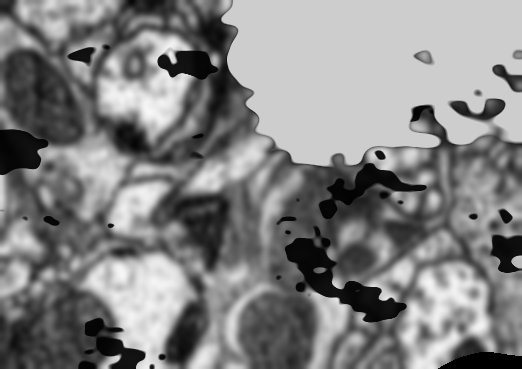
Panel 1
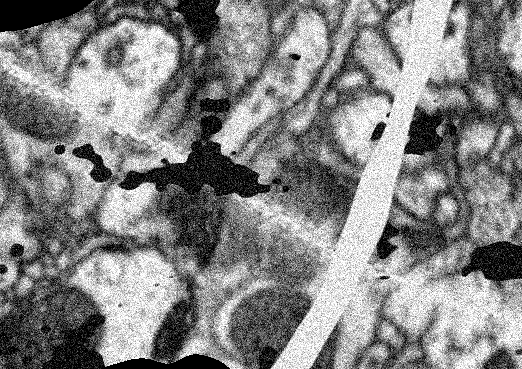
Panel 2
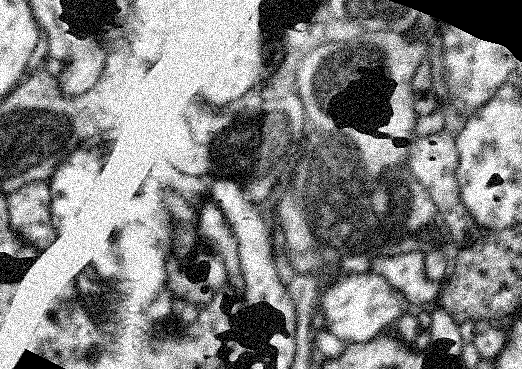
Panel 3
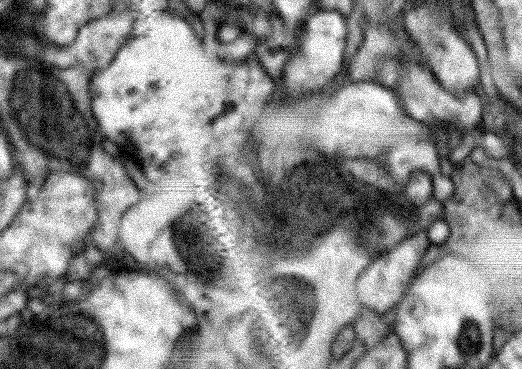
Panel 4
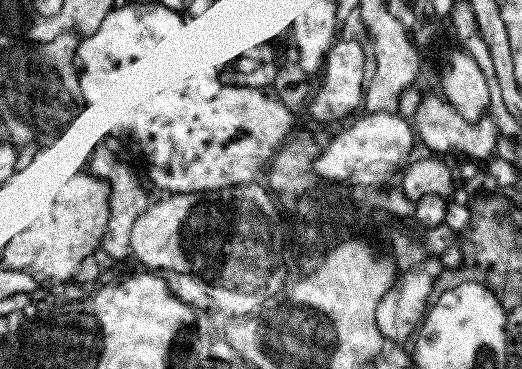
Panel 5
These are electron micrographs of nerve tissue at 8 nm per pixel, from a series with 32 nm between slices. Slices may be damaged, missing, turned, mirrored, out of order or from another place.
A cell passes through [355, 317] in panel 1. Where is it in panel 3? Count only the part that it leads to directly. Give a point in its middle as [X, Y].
[427, 125]

